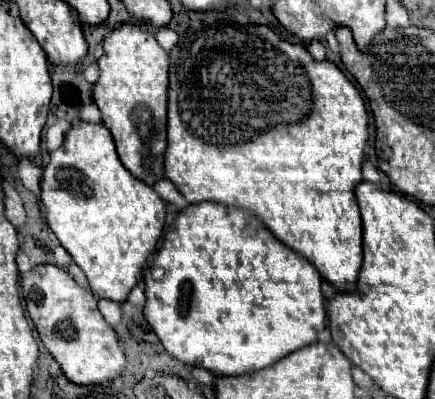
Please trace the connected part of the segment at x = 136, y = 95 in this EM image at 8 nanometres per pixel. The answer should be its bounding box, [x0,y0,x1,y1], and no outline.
[94,24,168,186]

